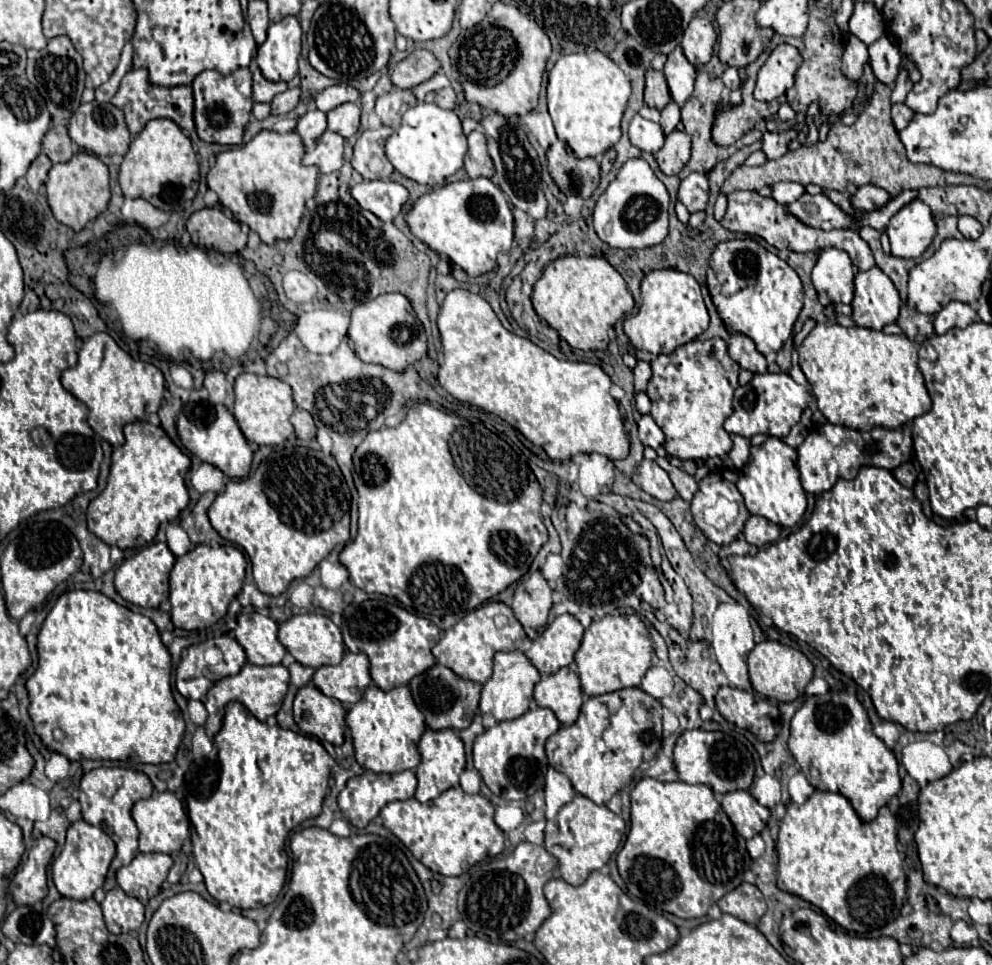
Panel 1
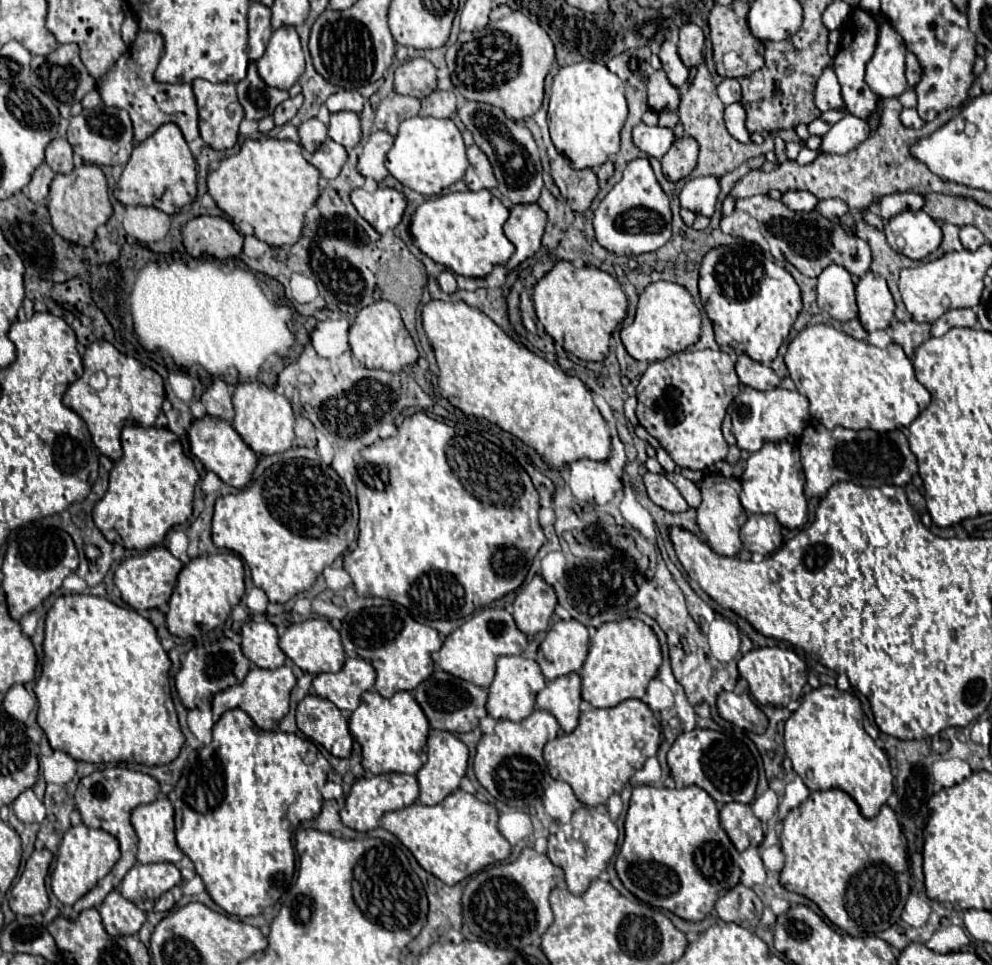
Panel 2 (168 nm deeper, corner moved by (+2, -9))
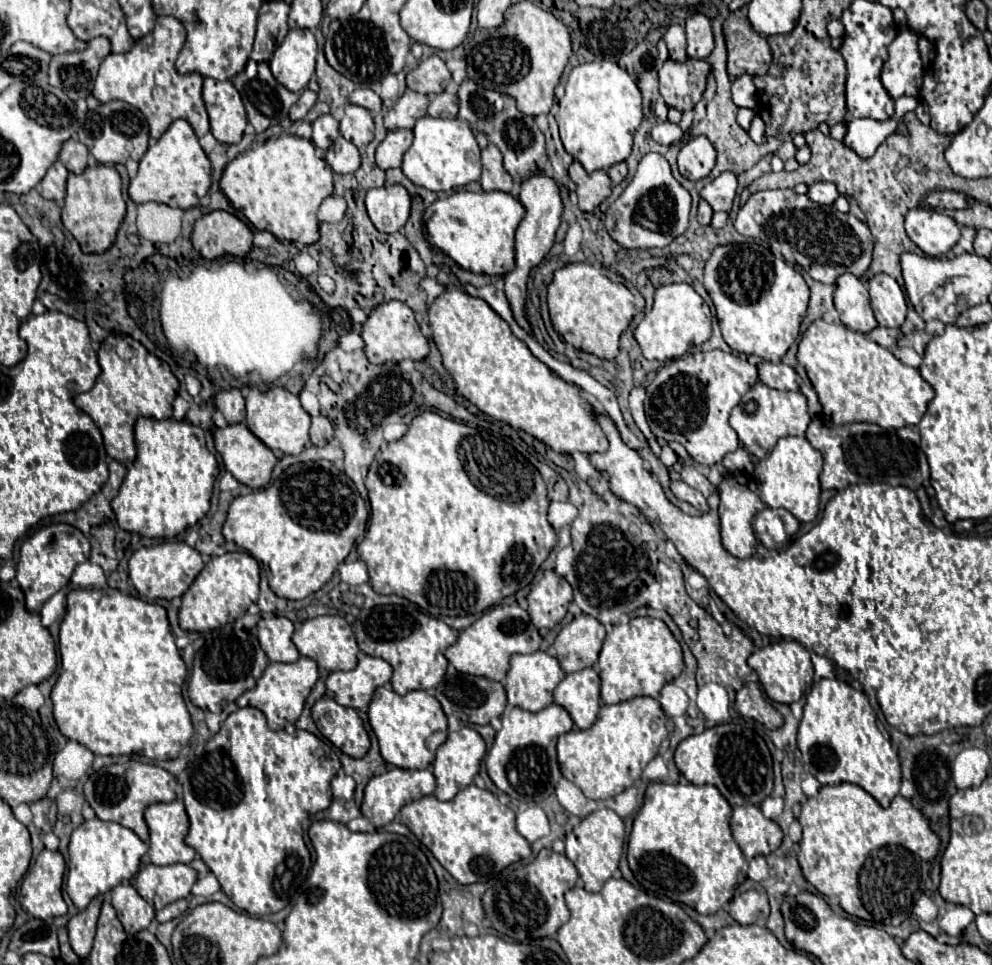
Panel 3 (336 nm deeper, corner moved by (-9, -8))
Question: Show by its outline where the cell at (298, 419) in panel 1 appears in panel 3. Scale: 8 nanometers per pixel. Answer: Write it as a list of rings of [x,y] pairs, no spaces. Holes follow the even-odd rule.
[[[318,415],[312,419],[312,427],[310,427],[310,439],[314,445],[326,445],[328,441],[334,439],[334,427],[330,423],[328,417]]]

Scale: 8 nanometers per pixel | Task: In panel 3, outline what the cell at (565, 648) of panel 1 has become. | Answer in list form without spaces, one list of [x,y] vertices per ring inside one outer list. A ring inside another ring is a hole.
[[[582,613],[574,617],[574,621],[564,625],[562,631],[558,633],[554,641],[556,659],[560,661],[566,673],[594,667],[604,637],[606,637],[604,625],[598,619]]]

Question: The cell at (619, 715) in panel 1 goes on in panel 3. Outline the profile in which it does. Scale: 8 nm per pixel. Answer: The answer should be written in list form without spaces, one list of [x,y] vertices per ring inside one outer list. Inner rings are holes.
[[[634,697],[618,705],[602,705],[596,723],[590,729],[574,729],[558,737],[558,763],[562,775],[580,787],[588,799],[610,799],[640,779],[644,767],[658,755],[660,743],[666,739],[666,717],[660,703],[652,697]]]

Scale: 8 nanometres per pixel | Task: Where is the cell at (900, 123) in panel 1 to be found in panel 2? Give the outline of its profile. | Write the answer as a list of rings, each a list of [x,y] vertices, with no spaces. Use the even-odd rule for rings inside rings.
[[[905,108],[905,110],[901,112],[901,124],[903,124],[905,128],[919,130],[925,122],[919,118],[919,114],[917,114],[917,110],[915,110],[915,108]]]

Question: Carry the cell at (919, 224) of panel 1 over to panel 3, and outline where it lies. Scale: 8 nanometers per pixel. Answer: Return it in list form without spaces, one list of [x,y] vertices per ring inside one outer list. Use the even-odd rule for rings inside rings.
[[[922,207],[908,211],[906,233],[930,257],[948,253],[960,239],[960,227],[952,217]]]

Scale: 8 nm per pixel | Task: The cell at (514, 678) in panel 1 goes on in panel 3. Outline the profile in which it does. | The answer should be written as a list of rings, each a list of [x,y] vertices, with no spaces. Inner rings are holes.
[[[536,651],[530,655],[512,655],[510,671],[504,681],[508,703],[514,707],[522,707],[526,711],[540,711],[554,703],[552,693],[564,677],[566,677],[566,673],[562,671],[558,659],[546,651]]]

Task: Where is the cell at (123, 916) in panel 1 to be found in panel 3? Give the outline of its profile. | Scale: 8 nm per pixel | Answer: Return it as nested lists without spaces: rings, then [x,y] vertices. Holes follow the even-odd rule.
[[[122,883],[112,889],[110,901],[120,917],[120,923],[128,933],[138,933],[148,929],[154,919],[154,909],[148,901],[144,901],[132,883]]]

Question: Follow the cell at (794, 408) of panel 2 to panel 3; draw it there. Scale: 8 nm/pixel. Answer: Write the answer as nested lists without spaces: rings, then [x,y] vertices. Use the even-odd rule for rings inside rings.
[[[758,381],[734,407],[730,415],[730,425],[738,433],[738,439],[744,443],[748,453],[756,459],[764,459],[780,437],[804,435],[810,419],[812,417],[808,413],[806,397],[800,391],[778,391]]]

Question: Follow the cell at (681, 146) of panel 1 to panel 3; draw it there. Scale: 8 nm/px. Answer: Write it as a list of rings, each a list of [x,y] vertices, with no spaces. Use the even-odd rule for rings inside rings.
[[[704,135],[690,139],[678,155],[680,173],[690,181],[700,181],[708,177],[714,165],[716,165],[716,149]]]

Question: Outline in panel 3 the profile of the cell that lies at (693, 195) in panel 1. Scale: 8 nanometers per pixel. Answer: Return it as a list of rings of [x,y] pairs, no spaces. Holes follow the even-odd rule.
[[[724,171],[722,175],[718,175],[712,183],[708,183],[702,191],[700,197],[706,199],[714,211],[726,211],[730,213],[734,197],[736,197],[736,173],[732,171]]]

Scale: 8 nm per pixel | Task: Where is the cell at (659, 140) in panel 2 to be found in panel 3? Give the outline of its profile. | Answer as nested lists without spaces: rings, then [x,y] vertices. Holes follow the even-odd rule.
[[[664,121],[664,123],[656,123],[652,127],[652,139],[662,143],[662,145],[672,145],[676,141],[680,141],[682,137],[682,131],[678,125],[670,123],[670,121]]]

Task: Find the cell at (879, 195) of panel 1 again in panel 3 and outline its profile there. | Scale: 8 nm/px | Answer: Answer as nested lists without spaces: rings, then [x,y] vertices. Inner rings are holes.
[[[934,191],[926,197],[926,205],[932,209],[966,209],[970,207],[970,197],[958,191]]]

